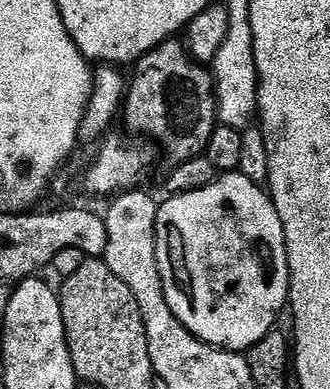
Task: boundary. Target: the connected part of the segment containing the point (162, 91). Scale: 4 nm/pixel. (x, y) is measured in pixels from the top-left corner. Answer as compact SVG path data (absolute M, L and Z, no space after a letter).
M184 42L161 43L136 64L137 76L127 87L123 123L130 132L148 137L169 154L170 164L186 163L206 150L219 124L217 84L206 64L197 62Z

